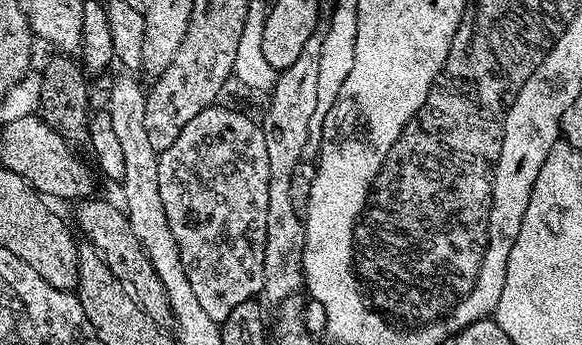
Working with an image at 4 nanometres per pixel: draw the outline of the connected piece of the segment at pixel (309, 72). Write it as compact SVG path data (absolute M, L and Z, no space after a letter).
M324 30L313 31L299 52L295 65L287 65L287 69L277 72L277 80L268 96L269 108L265 111L265 119L260 120L263 141L267 144L267 166L271 168L271 181L267 185L267 241L263 257L262 294L273 305L296 294L304 286L305 225L295 205L291 205L291 173L295 165L303 162L310 118L318 104L319 57L322 56L324 35Z

